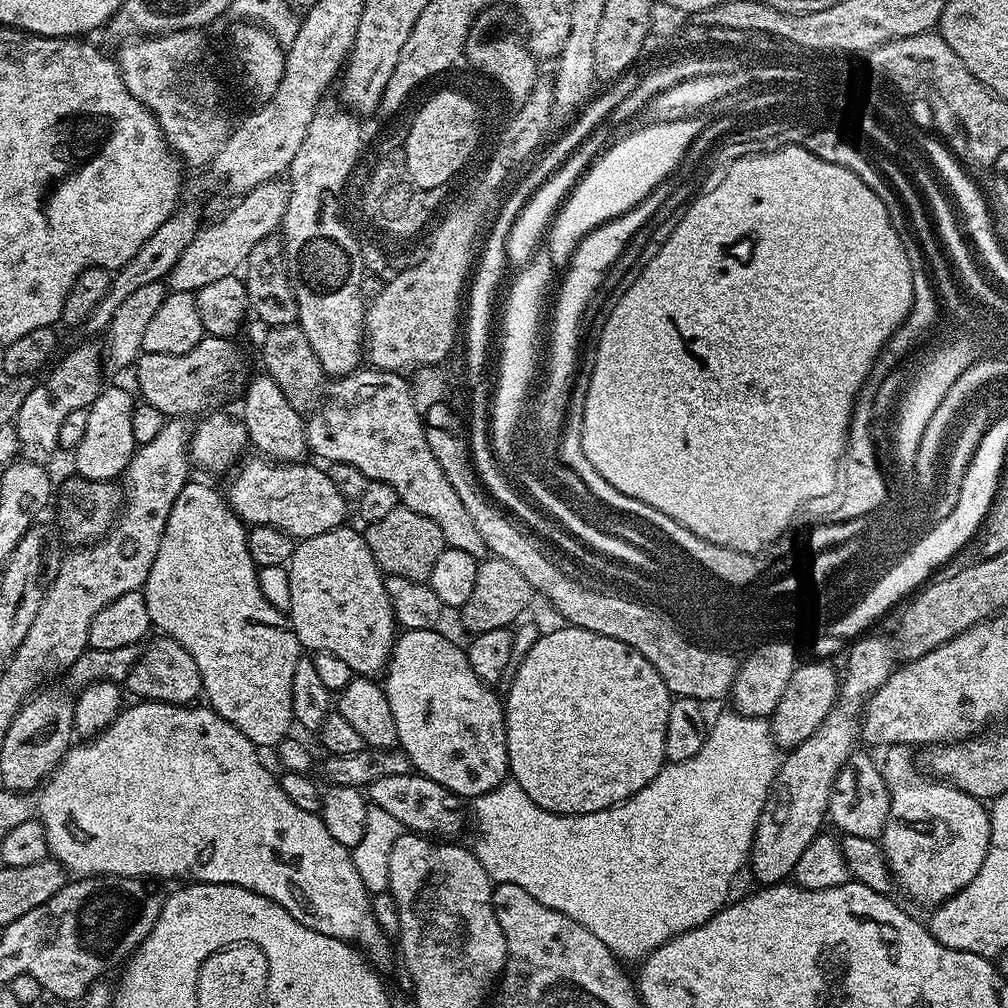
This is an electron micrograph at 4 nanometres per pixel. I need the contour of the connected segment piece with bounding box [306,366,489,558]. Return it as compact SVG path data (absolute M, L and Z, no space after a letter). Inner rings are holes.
M373 366L361 367L349 376L335 377L323 389L319 397L320 405L313 410L312 417L307 417L309 453L313 457L321 456L328 464L355 466L357 470L362 470L368 481L377 480L386 482L386 486L394 486L403 507L430 518L430 522L434 522L434 526L442 530L447 547L466 550L466 554L477 558L487 557L489 551L486 542L482 542L482 534L478 534L466 506L462 506L462 498L454 494L454 486L446 482L446 474L442 474L442 466L438 466L438 458L434 458L430 442L426 442L426 424L425 421L420 421L421 409L416 406L416 398L410 391L409 381L403 378L399 371L384 371Z

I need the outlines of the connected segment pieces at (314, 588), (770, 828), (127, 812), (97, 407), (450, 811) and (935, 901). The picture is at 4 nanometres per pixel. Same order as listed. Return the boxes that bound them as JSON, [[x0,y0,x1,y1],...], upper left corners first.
[[286,526,398,678],[750,635,894,885],[35,700,394,966],[74,387,138,481],[366,772,464,838],[878,744,992,910]]

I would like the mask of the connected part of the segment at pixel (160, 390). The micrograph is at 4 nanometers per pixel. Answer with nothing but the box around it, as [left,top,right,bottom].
[134,334,246,418]

